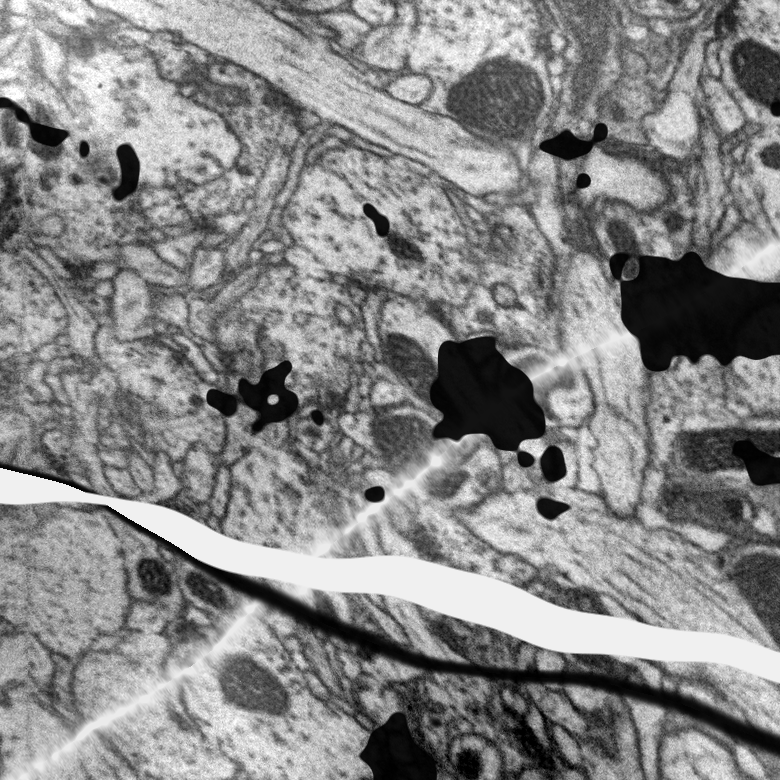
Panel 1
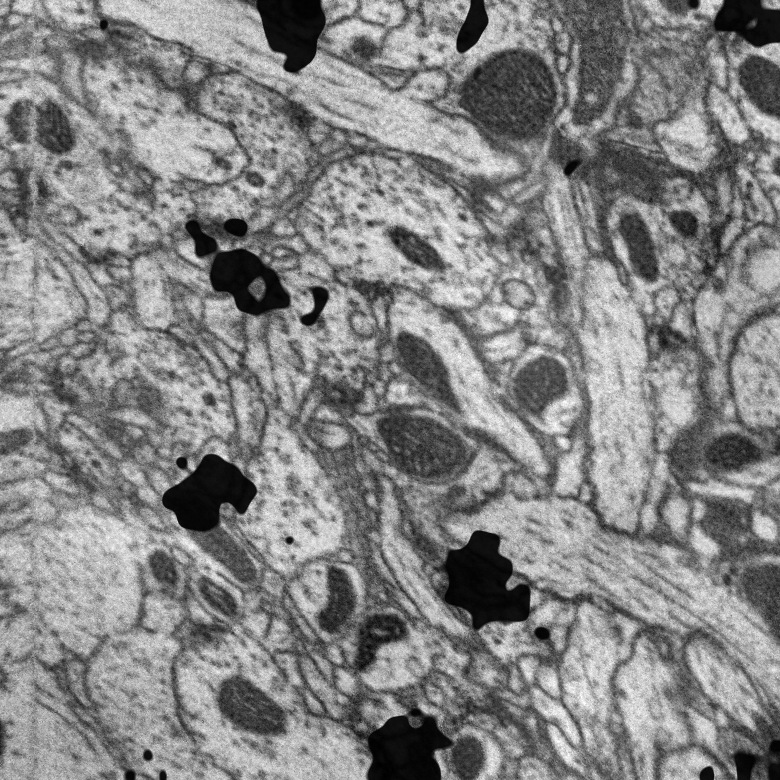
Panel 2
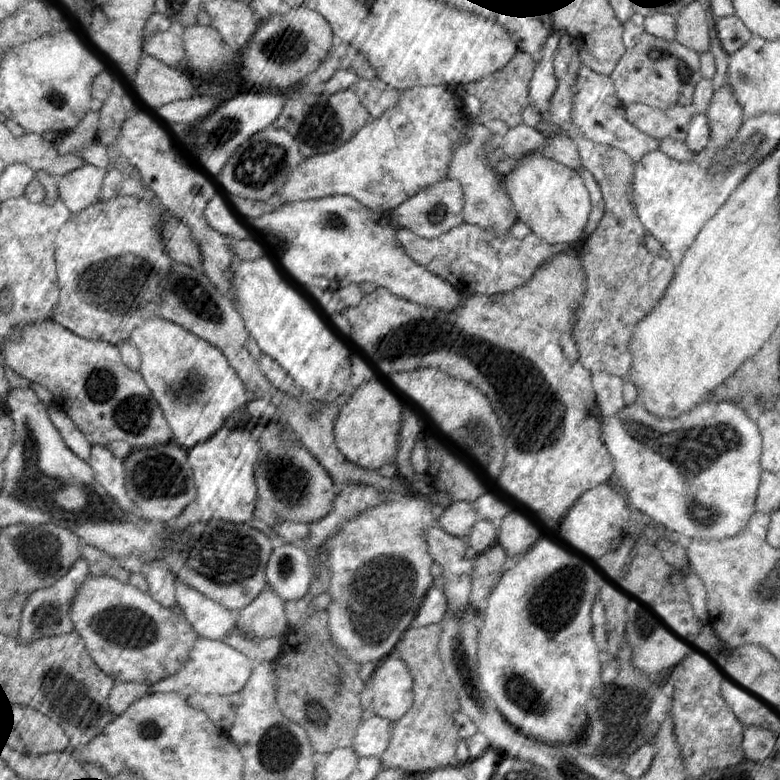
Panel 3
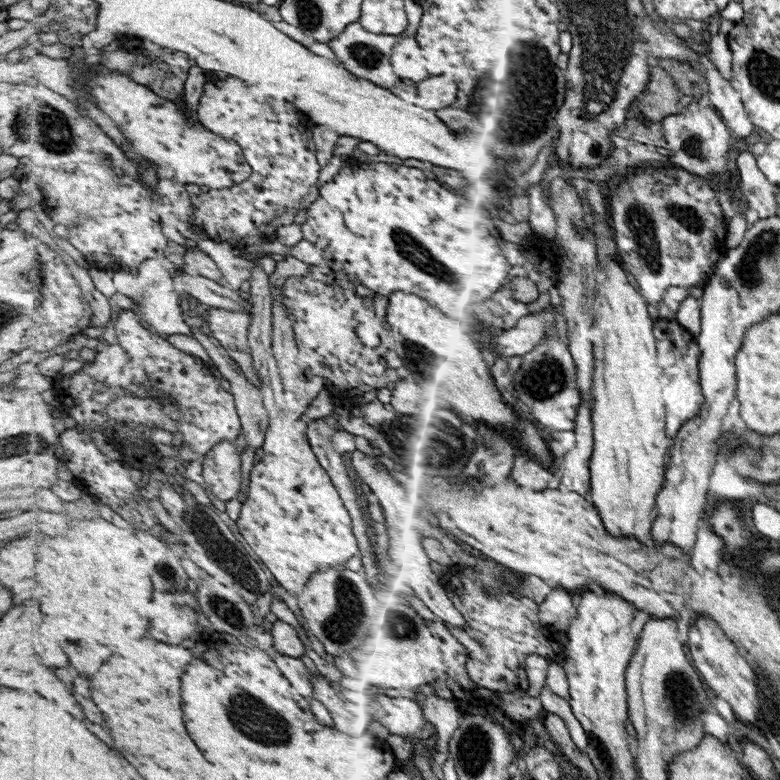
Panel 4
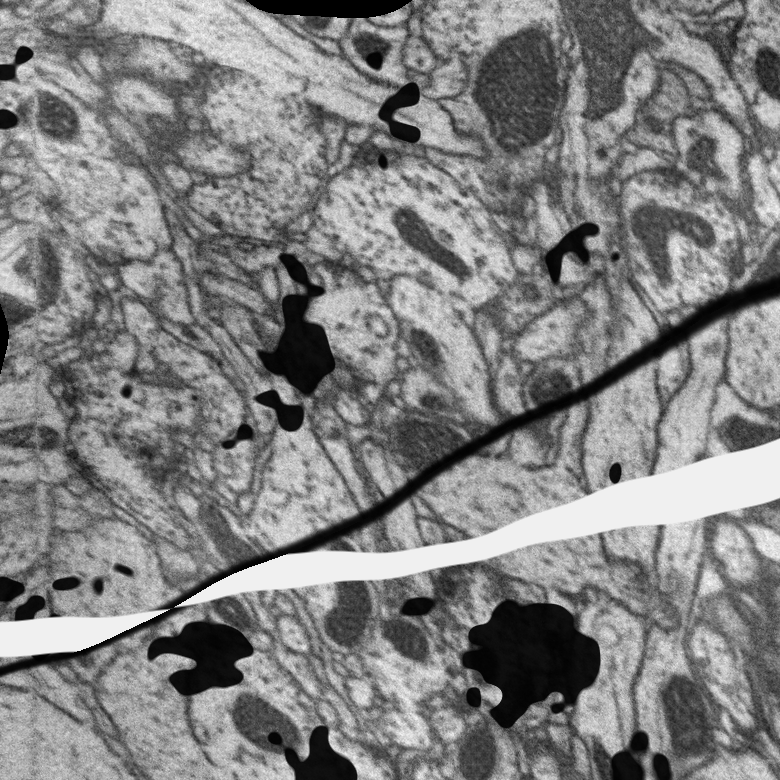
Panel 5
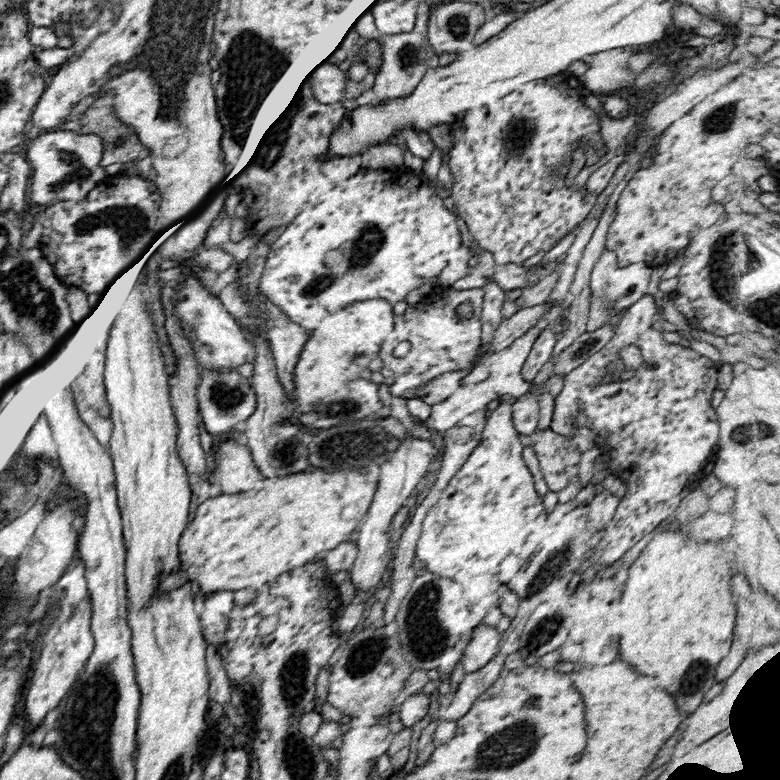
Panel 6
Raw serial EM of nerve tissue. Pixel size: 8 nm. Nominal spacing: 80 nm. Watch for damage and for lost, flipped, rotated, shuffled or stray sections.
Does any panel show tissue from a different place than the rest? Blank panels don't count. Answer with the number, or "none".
3

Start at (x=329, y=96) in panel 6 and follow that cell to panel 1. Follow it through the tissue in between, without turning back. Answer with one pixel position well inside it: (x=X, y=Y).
(x=415, y=89)

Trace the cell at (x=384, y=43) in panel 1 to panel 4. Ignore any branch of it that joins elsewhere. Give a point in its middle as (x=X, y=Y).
(x=408, y=60)

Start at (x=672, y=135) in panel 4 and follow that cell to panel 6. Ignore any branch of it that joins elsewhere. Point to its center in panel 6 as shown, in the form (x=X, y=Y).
(x=64, y=161)

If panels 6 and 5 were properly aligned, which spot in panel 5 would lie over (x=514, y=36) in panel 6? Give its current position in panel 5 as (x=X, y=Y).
(x=265, y=28)

